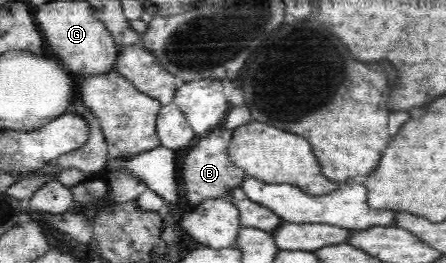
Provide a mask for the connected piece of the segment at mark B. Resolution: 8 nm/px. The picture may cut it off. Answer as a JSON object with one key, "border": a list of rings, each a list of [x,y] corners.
{"border":[[[223,128],[201,138],[188,150],[184,164],[180,166],[180,178],[184,184],[184,194],[190,205],[198,206],[207,199],[228,197],[230,192],[242,185],[246,171],[236,166],[229,157],[229,144],[233,137],[233,129]]]}

